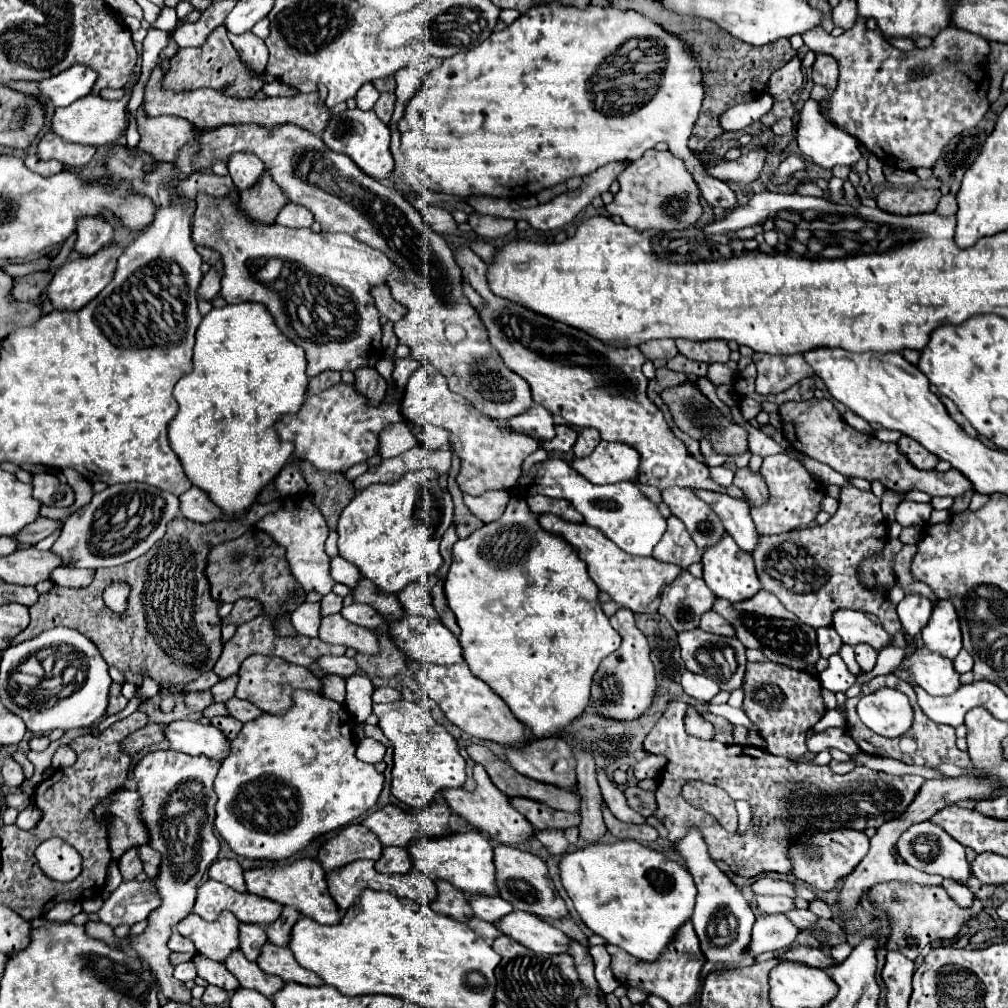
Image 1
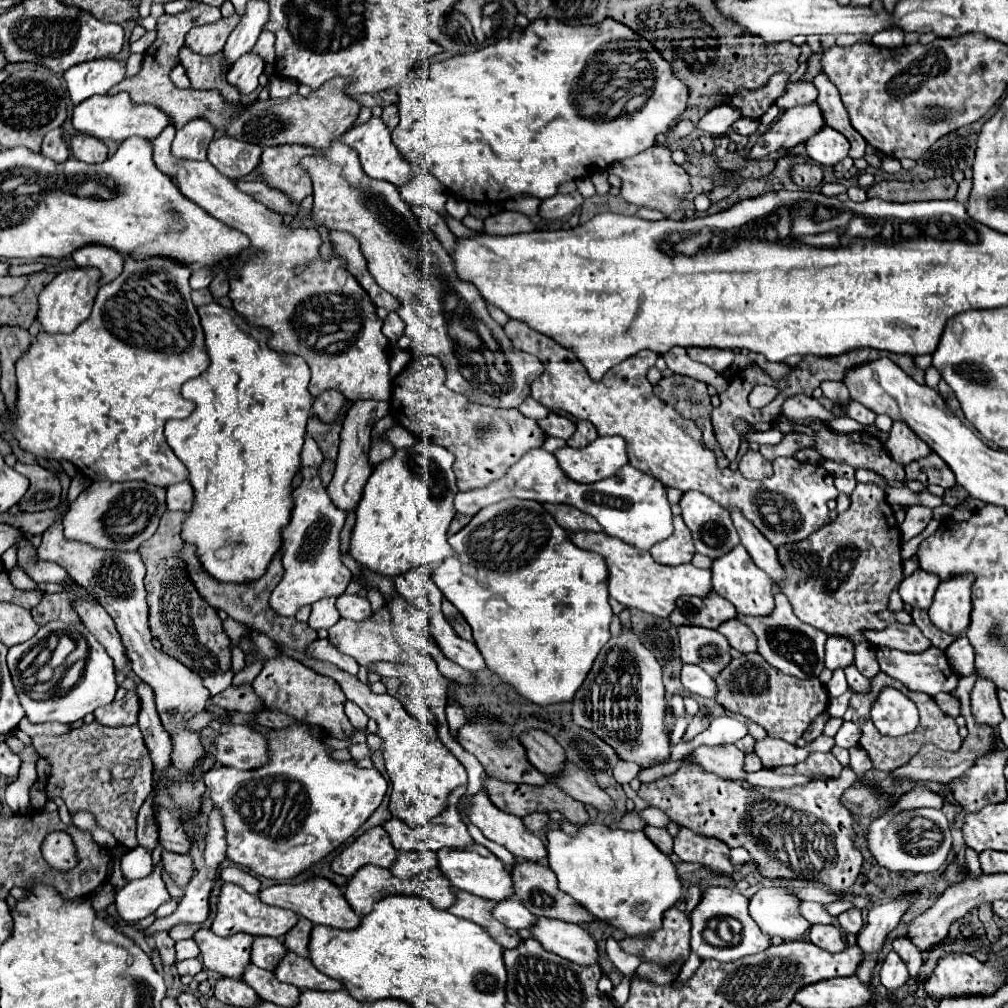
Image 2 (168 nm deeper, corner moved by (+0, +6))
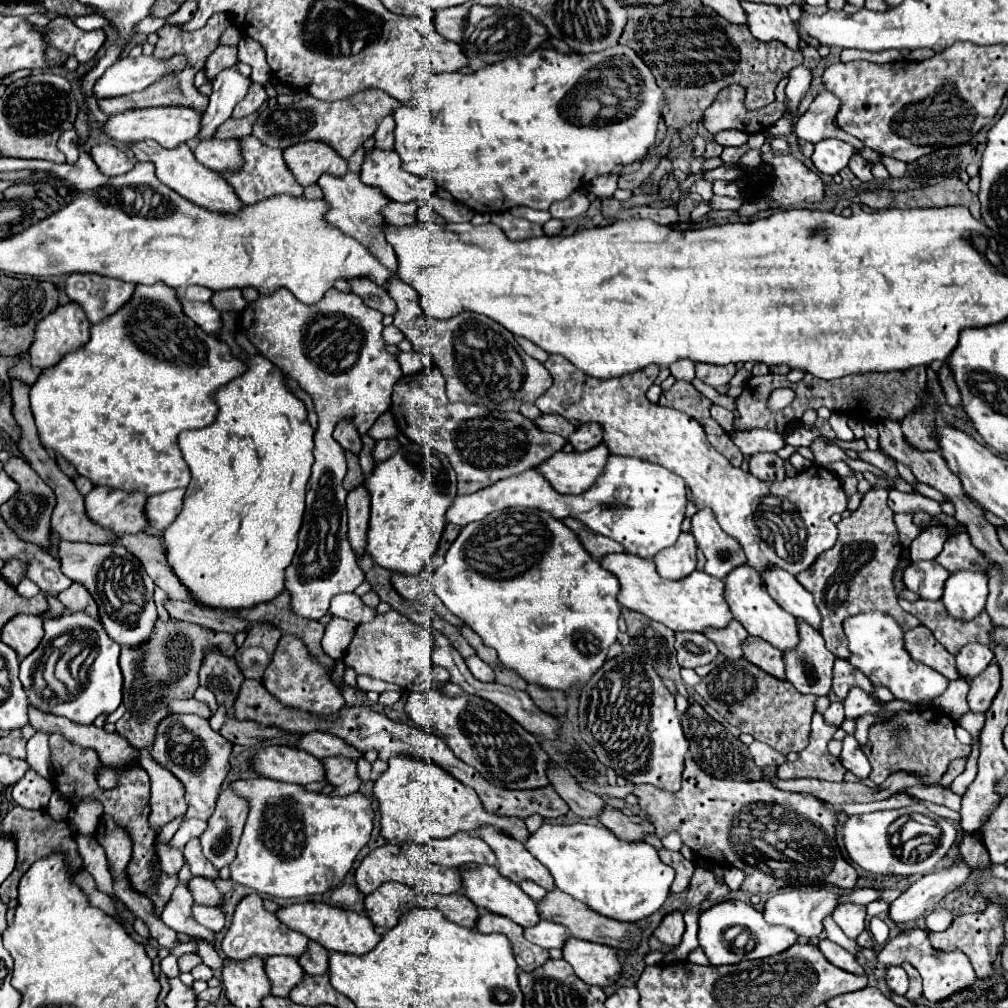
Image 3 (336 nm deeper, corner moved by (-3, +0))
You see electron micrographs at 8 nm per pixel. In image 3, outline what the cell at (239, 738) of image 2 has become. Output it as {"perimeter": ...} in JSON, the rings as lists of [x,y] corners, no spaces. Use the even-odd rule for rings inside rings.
{"perimeter":[[[273,745],[263,749],[257,755],[253,767],[255,771],[259,771],[261,777],[269,777],[285,783],[307,785],[307,783],[325,779],[323,761],[319,761],[317,757],[311,757],[307,751],[291,749],[291,747]]]}

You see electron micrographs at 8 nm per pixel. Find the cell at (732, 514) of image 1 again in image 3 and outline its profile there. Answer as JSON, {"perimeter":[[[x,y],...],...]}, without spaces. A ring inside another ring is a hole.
{"perimeter":[[[769,569],[769,573],[763,573],[763,583],[779,607],[791,613],[797,621],[803,621],[817,631],[821,629],[821,615],[813,603],[813,595],[809,595],[793,575],[781,569]]]}

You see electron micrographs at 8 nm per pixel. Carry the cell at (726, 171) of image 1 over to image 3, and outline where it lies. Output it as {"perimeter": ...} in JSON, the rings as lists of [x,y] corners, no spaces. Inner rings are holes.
{"perimeter":[[[821,91],[817,99],[811,103],[811,109],[797,121],[797,129],[795,129],[797,137],[811,143],[819,143],[821,139],[837,138],[847,141],[853,147],[863,147],[859,139],[851,137],[849,133],[833,125],[839,109],[841,109],[841,101],[833,93]]]}

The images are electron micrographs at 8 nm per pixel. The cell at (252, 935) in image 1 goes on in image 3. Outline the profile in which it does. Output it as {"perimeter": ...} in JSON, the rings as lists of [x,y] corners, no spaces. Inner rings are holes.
{"perimeter":[[[269,957],[265,961],[265,971],[273,983],[275,997],[289,997],[293,985],[297,987],[305,977],[303,967],[293,961],[293,957]]]}

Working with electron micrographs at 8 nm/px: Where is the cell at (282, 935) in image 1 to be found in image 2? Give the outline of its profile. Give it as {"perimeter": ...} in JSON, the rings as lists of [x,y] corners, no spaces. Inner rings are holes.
{"perimeter":[[[298,917],[298,923],[282,937],[282,943],[288,951],[294,951],[296,955],[308,957],[308,941],[310,941],[312,923],[306,917]]]}

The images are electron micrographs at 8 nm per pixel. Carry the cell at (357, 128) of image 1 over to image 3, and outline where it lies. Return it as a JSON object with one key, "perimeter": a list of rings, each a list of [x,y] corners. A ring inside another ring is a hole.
{"perimeter":[[[379,151],[365,159],[361,169],[361,181],[369,187],[377,187],[387,199],[409,203],[409,201],[425,201],[437,195],[437,187],[423,177],[413,177],[403,171],[401,161],[395,151]]]}

